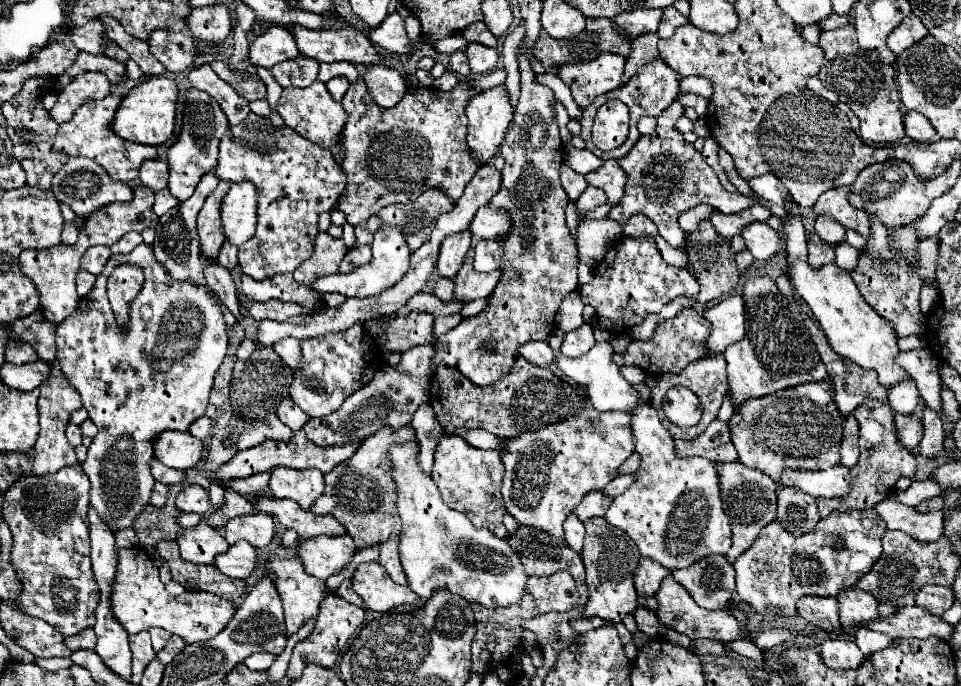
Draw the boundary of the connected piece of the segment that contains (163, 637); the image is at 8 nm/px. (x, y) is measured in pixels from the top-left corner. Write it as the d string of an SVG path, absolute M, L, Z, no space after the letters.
M149 628L149 634L151 634L151 642L153 642L155 652L161 650L167 644L169 636L171 636L167 630L161 630L161 628Z

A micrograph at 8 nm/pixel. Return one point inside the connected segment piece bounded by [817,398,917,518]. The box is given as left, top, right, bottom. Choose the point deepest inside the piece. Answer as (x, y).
(883, 461)

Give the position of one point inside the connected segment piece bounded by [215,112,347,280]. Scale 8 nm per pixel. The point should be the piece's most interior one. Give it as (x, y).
(297, 180)

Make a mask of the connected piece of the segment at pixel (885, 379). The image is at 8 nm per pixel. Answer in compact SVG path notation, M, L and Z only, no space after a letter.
M789 202L785 210L789 212L789 218L783 224L783 238L787 242L787 258L793 264L793 286L799 292L799 296L809 304L833 350L863 368L873 368L879 374L879 384L885 388L893 388L903 380L911 380L911 376L895 362L901 350L897 348L897 334L893 332L893 324L889 324L889 320L879 316L863 300L847 270L841 270L835 263L820 269L809 268L805 254L805 228L799 216L799 206Z

